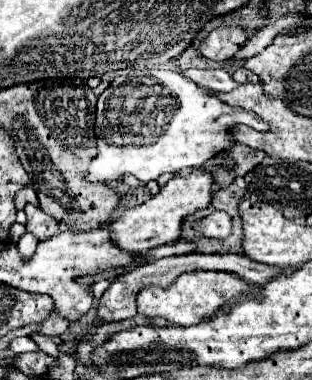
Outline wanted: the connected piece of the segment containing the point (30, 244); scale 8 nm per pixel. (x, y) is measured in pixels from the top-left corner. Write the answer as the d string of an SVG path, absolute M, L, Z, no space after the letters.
M26 232L26 234L18 240L18 250L20 250L20 254L28 260L28 256L36 250L36 244L38 244L36 236L34 236L34 234L30 234L30 232Z

